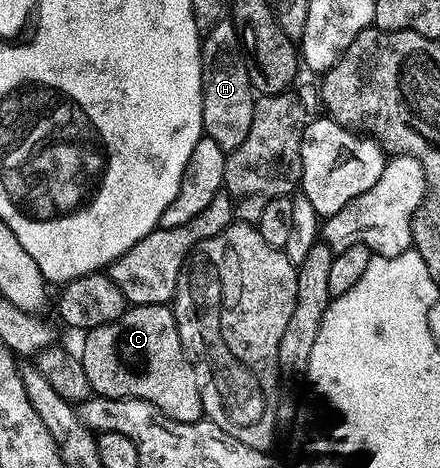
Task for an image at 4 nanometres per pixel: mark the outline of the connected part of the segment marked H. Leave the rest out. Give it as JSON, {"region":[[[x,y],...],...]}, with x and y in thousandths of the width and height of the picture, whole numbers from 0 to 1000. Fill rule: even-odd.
{"region":[[[525,43],[500,45],[461,73],[455,98],[459,143],[459,263],[464,291],[486,297],[511,329],[527,327],[559,288],[568,288],[568,263],[577,254],[584,209],[568,177],[559,122],[545,103],[545,79]]]}

